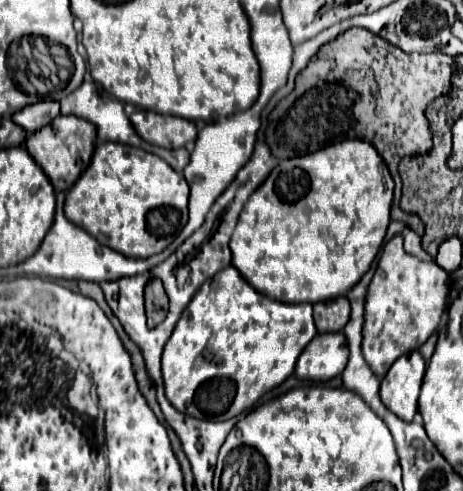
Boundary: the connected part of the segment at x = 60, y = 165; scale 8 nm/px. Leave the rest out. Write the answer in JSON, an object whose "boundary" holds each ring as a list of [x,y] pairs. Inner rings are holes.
{"boundary":[[[56,116],[46,128],[34,132],[26,140],[26,148],[30,156],[42,166],[44,174],[50,178],[52,186],[56,190],[70,190],[74,182],[80,178],[80,174],[90,166],[92,154],[96,146],[96,126],[84,118],[78,116]]]}

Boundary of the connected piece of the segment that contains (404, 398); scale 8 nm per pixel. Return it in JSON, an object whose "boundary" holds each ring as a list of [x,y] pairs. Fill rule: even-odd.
{"boundary":[[[418,350],[410,352],[410,354],[404,354],[400,356],[392,368],[388,370],[386,376],[382,376],[382,384],[380,384],[380,398],[384,402],[384,406],[394,412],[398,418],[410,422],[416,414],[416,408],[418,408],[418,392],[420,392],[420,386],[422,386],[422,378],[424,378],[424,358]]]}

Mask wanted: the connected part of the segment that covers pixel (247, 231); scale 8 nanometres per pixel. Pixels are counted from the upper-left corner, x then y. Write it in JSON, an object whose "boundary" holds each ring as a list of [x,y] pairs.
{"boundary":[[[344,140],[322,150],[282,160],[248,198],[230,240],[232,264],[272,300],[286,304],[318,302],[346,294],[374,262],[390,224],[392,188],[384,180],[386,164],[370,142]]]}

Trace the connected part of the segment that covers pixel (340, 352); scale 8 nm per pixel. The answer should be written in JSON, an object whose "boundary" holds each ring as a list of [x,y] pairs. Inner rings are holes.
{"boundary":[[[344,332],[316,334],[298,356],[296,374],[300,378],[334,378],[348,360],[348,342]]]}

